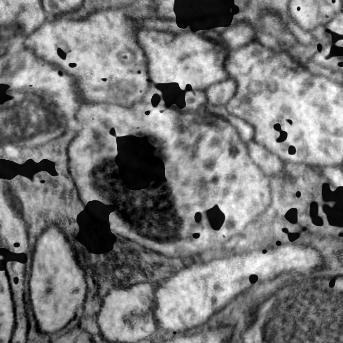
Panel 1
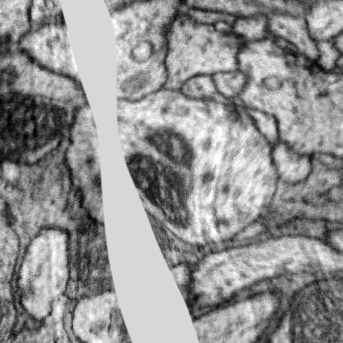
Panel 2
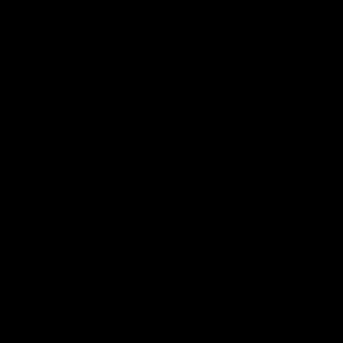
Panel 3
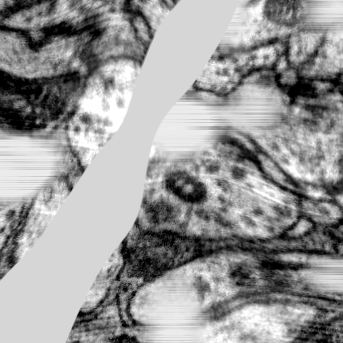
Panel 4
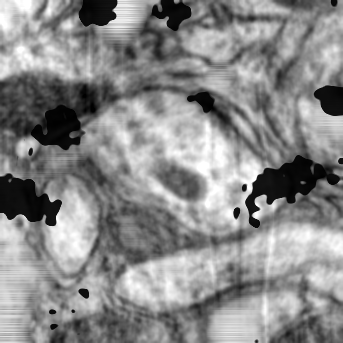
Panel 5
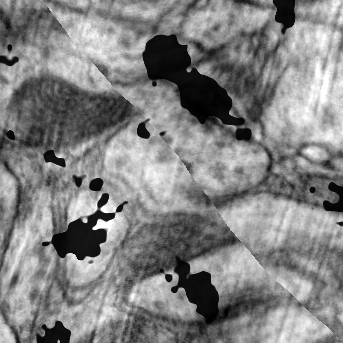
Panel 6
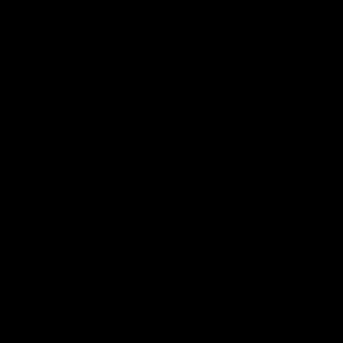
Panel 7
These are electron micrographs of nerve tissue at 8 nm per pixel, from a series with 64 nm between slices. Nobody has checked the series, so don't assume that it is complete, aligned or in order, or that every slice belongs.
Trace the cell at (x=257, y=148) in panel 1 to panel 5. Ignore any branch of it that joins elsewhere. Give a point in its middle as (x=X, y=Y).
(x=323, y=188)

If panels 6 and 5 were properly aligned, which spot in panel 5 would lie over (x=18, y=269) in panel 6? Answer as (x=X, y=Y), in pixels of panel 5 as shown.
(x=2, y=238)

